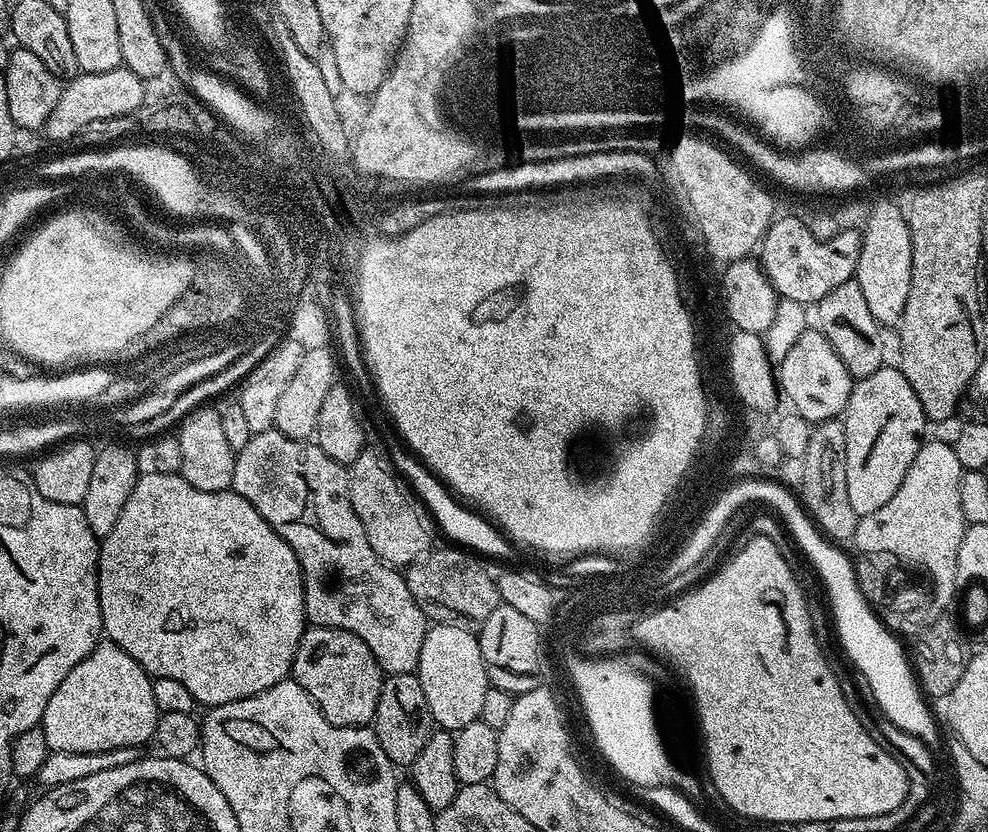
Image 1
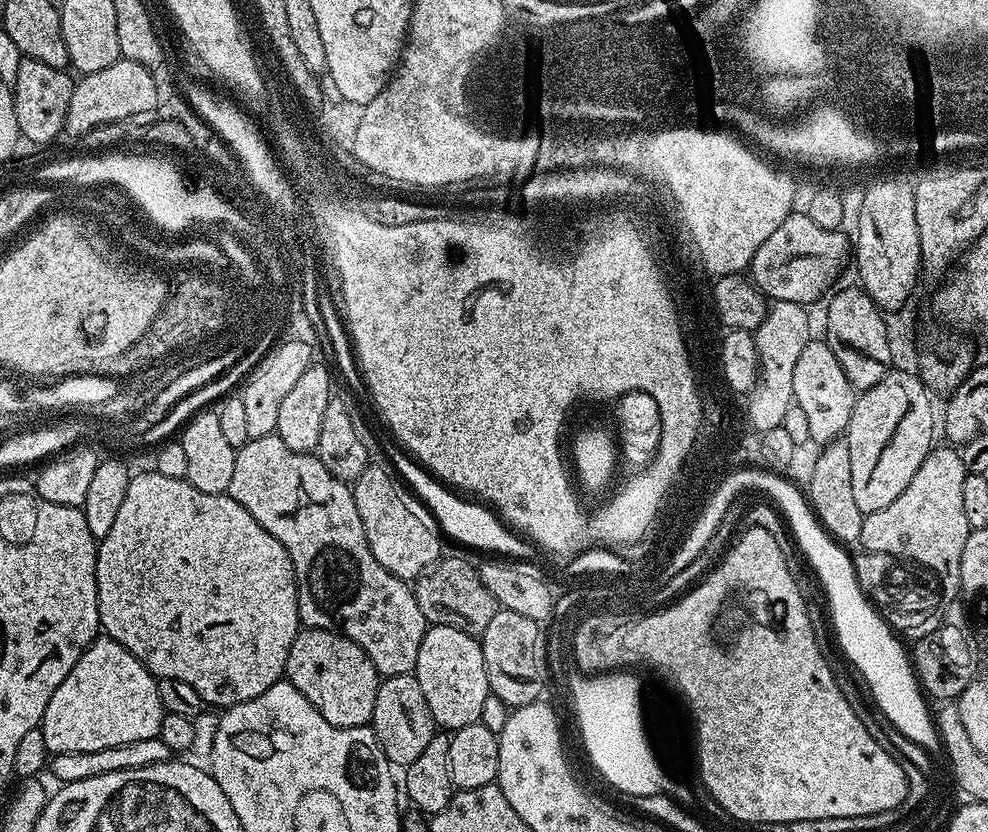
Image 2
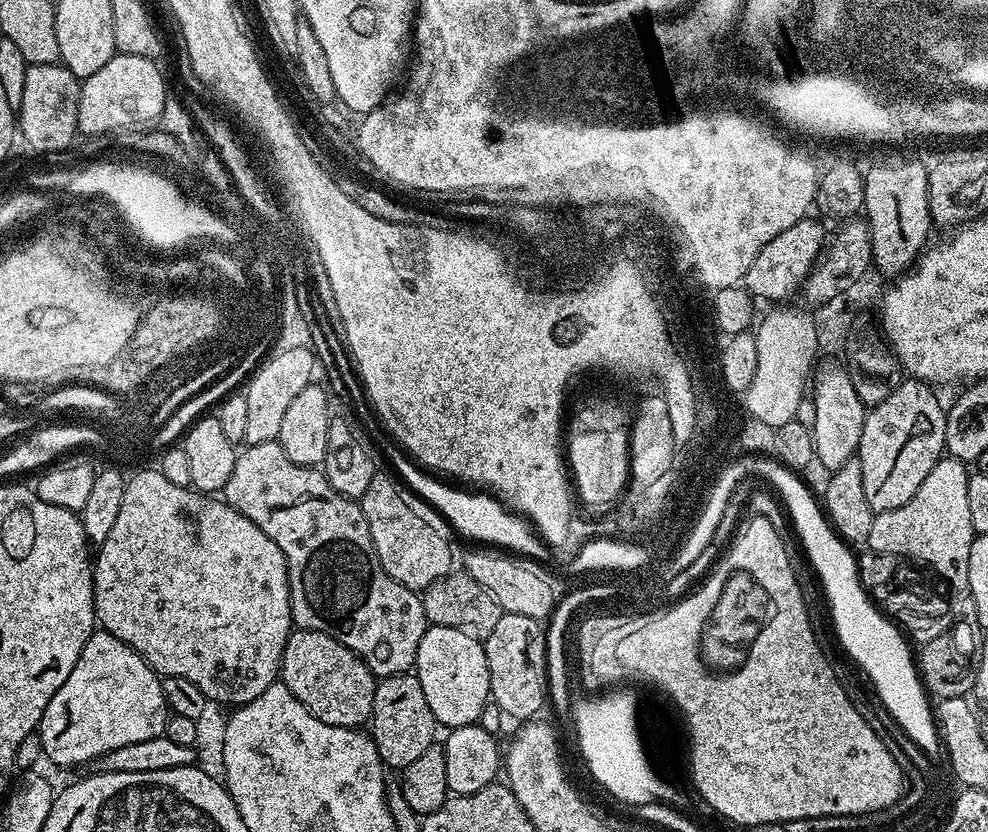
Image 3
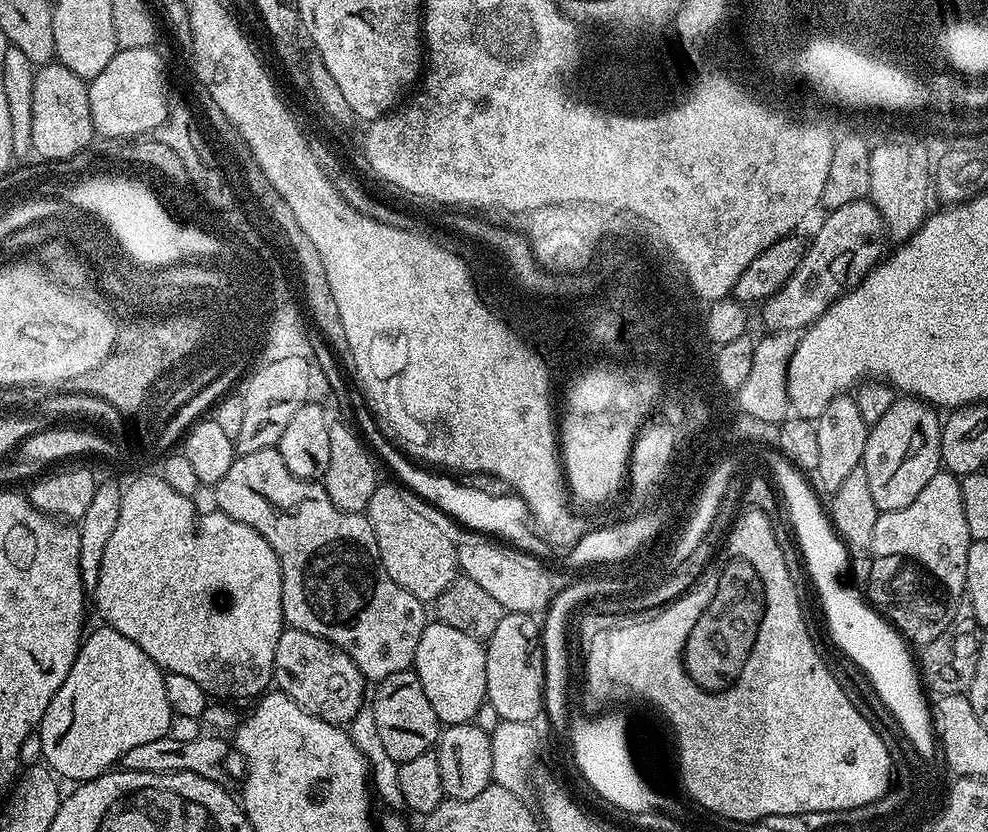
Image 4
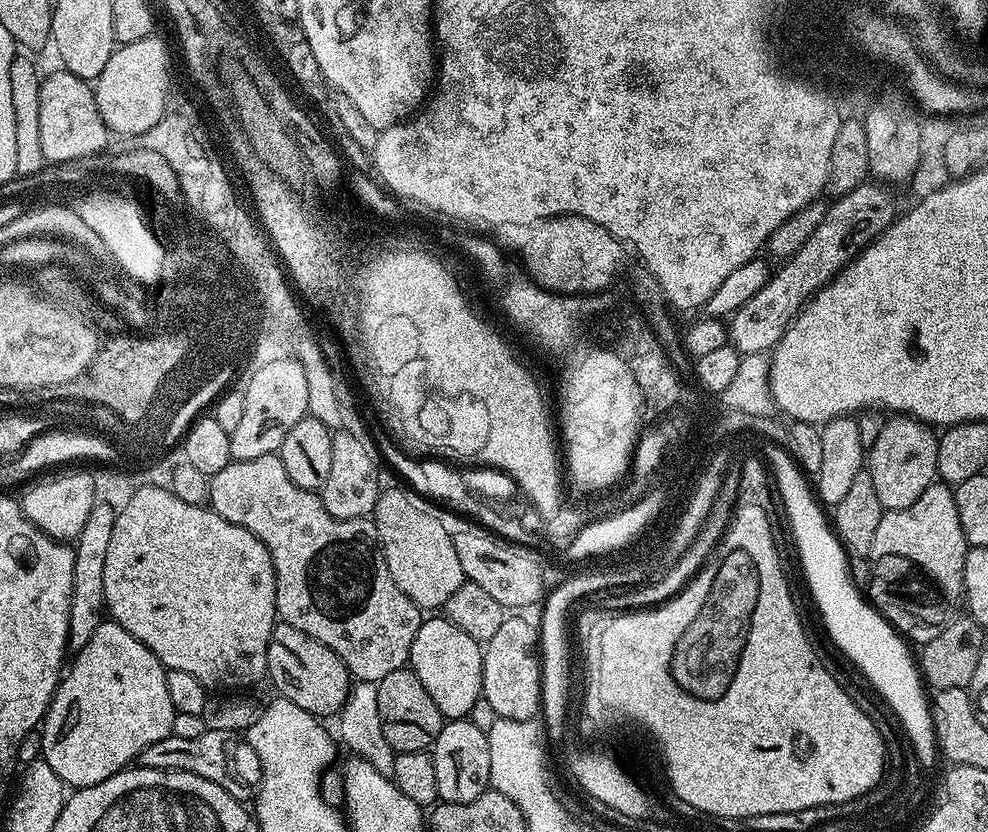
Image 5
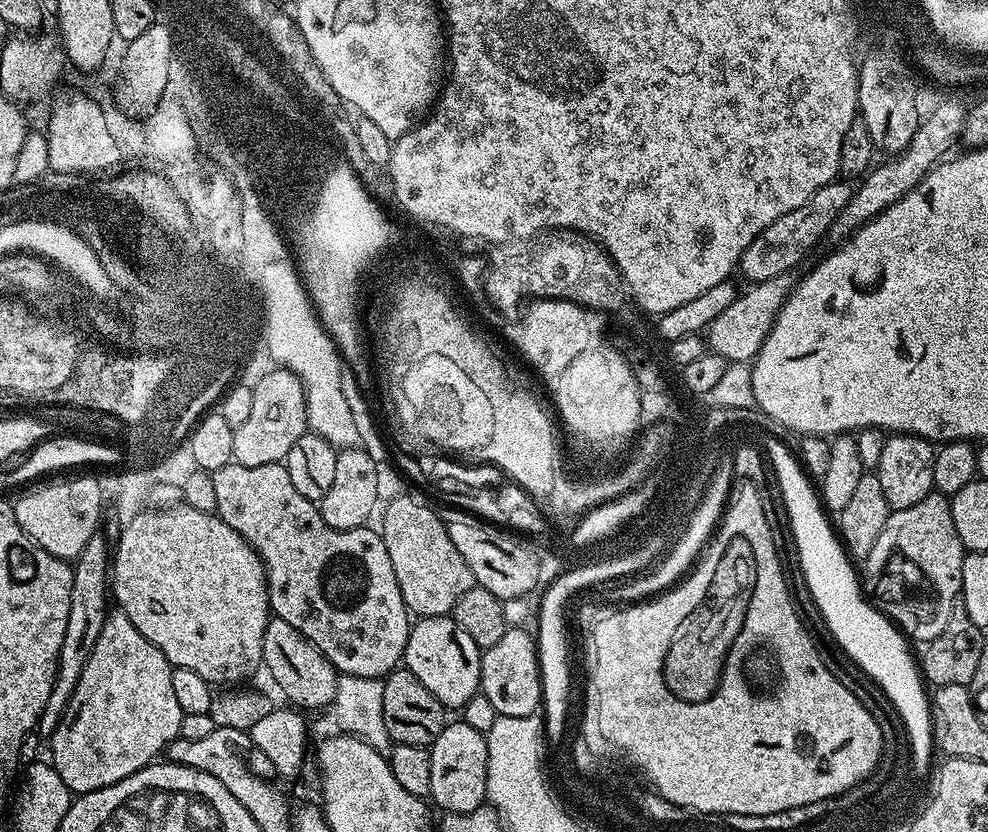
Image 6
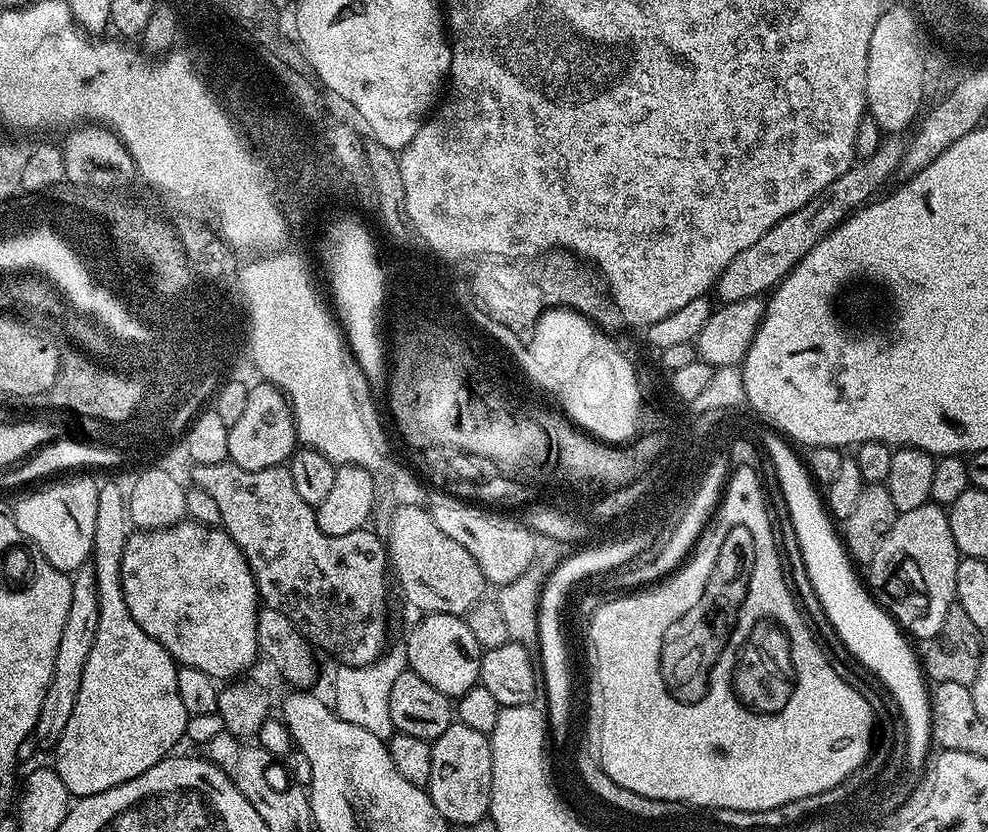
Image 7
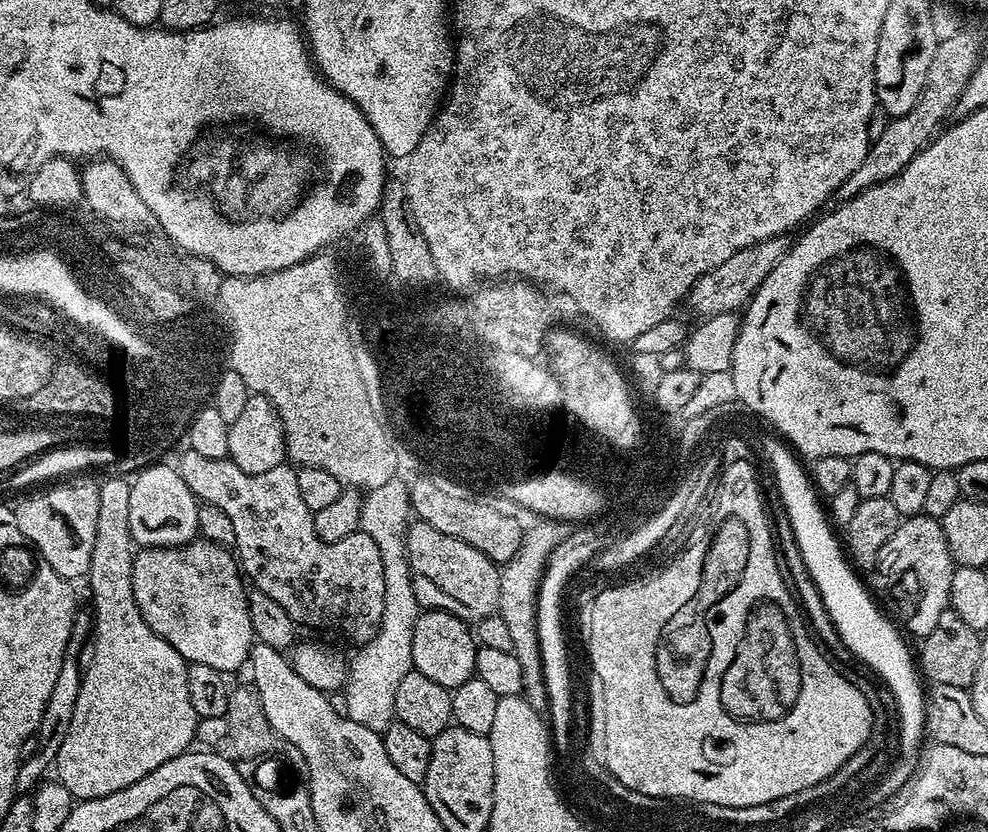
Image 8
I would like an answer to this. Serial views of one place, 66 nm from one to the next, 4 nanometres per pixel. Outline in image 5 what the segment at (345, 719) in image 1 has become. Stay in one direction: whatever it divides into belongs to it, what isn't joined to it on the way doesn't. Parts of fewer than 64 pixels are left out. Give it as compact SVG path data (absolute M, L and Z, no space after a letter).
M280 622L270 634L266 662L267 679L272 680L273 686L280 691L277 693L283 699L294 702L294 706L302 706L302 710L317 718L335 717L344 708L354 680L348 675L342 658L338 658L330 646L322 646L322 642L302 634L302 630L294 630L294 626Z

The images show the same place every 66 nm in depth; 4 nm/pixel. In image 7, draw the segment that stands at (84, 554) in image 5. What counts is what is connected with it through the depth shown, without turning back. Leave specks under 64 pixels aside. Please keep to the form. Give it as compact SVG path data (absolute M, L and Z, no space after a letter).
M91 562L83 564L79 570L71 573L72 593L70 594L70 611L66 613L66 626L62 626L62 639L58 642L58 654L54 657L54 674L50 678L50 686L46 690L46 698L42 698L42 710L38 710L38 722L34 735L41 749L55 749L62 738L62 730L66 730L66 721L74 711L74 702L78 702L78 686L82 686L82 670L86 666L86 658L90 658L90 650L94 650L94 637L98 634L98 586L96 585L96 568Z

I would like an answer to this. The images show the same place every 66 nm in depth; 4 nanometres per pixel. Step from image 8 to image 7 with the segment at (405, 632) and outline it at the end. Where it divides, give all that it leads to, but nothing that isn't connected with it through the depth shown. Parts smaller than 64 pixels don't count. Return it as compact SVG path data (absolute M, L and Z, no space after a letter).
M393 643L373 664L366 666L340 666L336 672L336 704L334 711L346 722L370 730L374 738L388 741L394 731L390 722L390 690L398 674L409 671L408 650L403 643Z

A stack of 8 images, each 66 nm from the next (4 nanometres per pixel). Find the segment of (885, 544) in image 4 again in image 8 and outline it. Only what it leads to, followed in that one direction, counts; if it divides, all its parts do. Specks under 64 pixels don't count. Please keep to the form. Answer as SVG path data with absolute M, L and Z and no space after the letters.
M923 514L901 519L898 530L890 534L890 542L882 546L880 556L883 567L894 574L900 573L904 568L916 568L916 572L920 572L920 580L924 580L924 608L920 608L920 616L916 616L915 635L922 638L924 628L934 630L938 618L950 608L948 599L954 561L946 542L943 523L935 516Z

